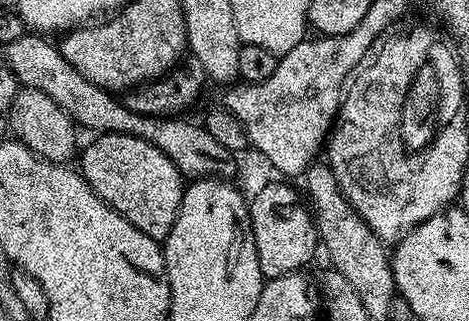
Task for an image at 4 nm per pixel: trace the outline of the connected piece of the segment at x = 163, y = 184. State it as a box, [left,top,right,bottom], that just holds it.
[80,134,184,240]

